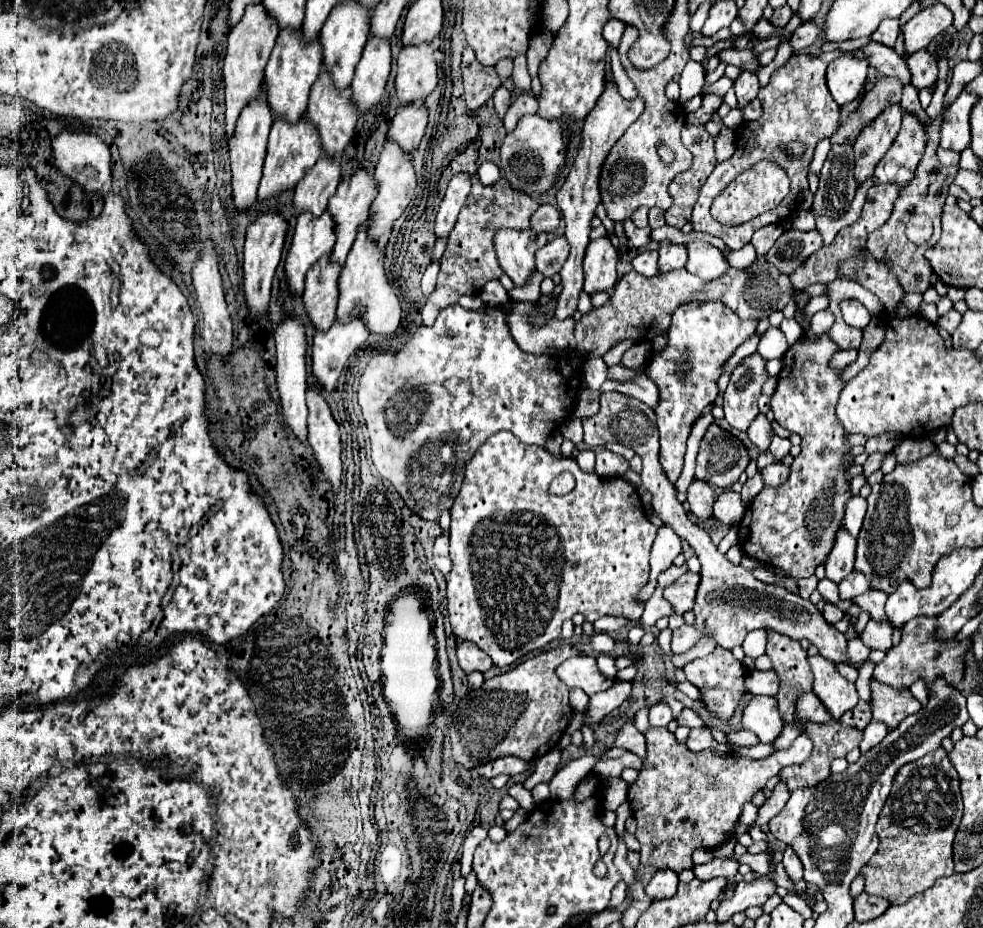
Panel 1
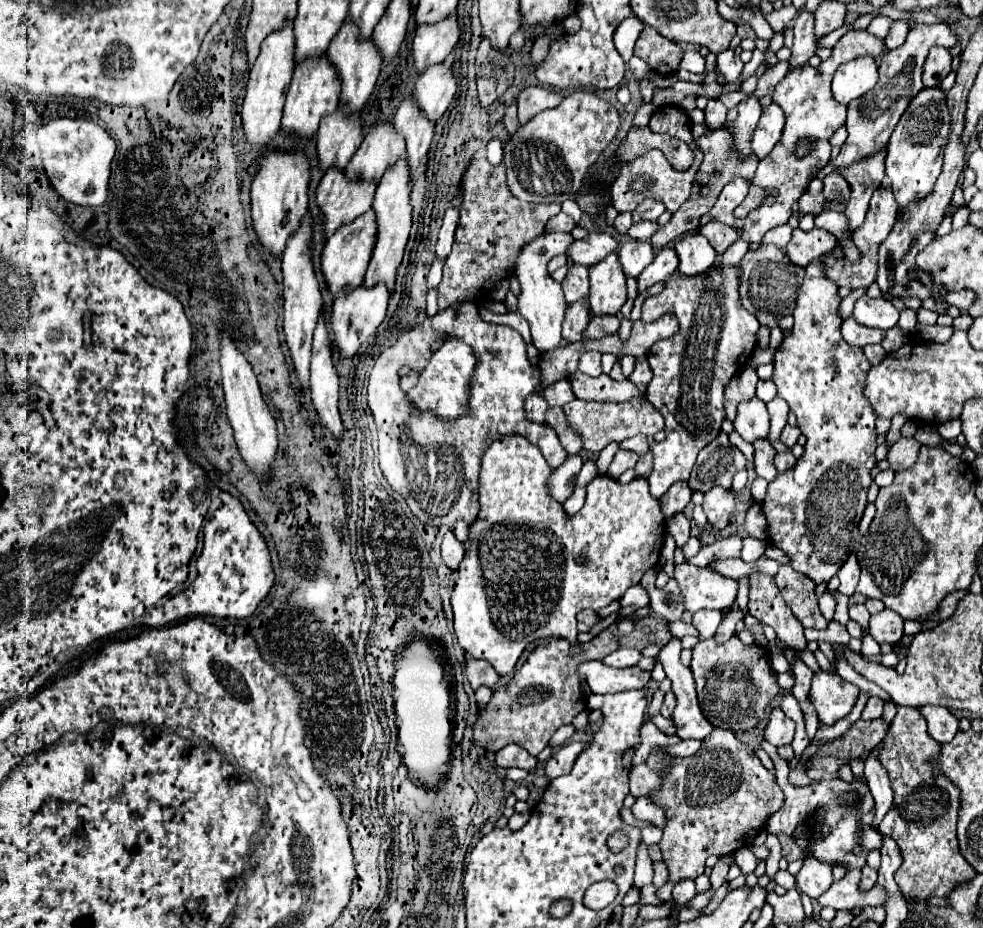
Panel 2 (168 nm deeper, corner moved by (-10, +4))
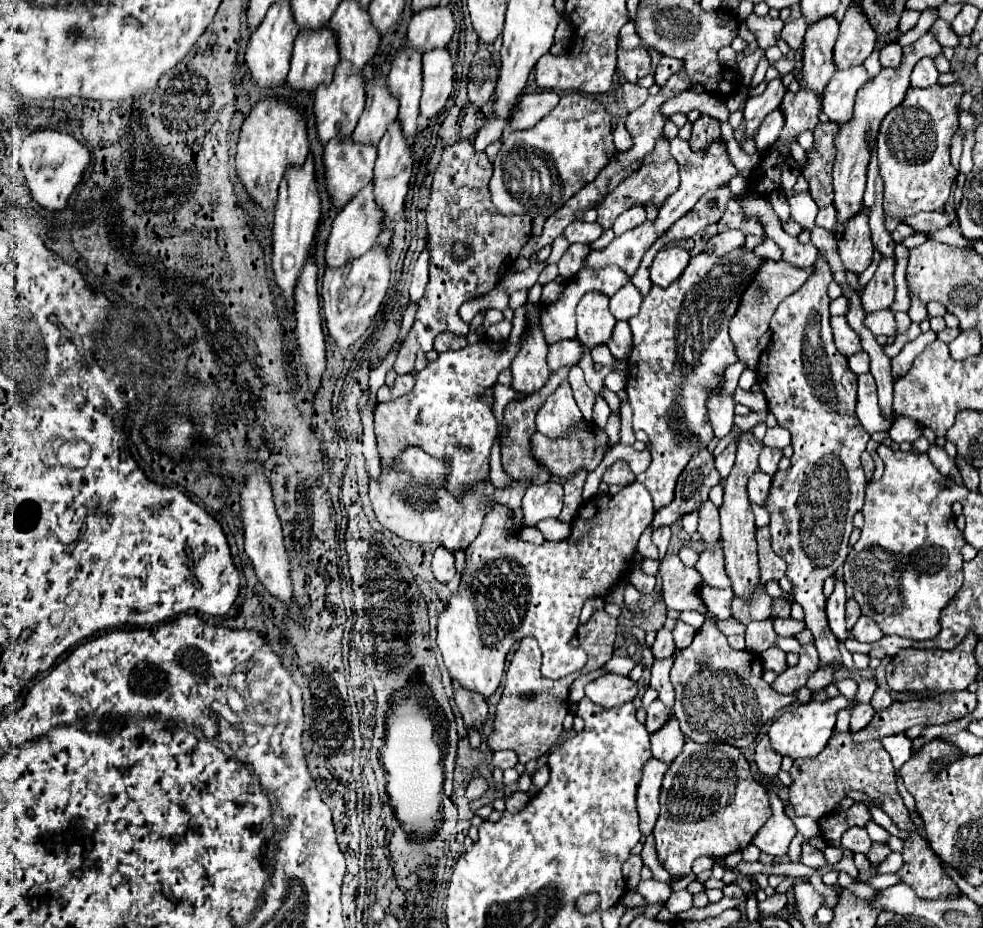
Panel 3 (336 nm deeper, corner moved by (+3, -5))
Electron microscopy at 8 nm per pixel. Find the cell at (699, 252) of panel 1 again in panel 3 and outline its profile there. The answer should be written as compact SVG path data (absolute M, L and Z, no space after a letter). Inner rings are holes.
M673 246L673 248L659 250L651 264L651 282L661 288L667 288L683 274L683 268L687 268L689 260L691 256L683 248Z

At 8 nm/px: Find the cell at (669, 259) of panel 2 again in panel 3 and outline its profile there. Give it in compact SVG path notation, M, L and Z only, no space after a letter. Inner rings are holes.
M627 282L615 296L611 296L611 306L609 308L611 308L611 312L617 320L629 320L635 314L639 314L641 302L643 302L643 296L637 290L637 286Z

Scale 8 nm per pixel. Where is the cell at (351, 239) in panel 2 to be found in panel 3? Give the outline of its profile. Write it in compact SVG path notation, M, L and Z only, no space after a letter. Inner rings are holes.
M371 184L367 188L363 188L333 220L333 228L331 228L331 234L327 238L327 246L325 246L325 268L339 268L343 266L345 262L351 262L353 258L359 258L363 256L365 252L369 252L375 242L377 242L377 236L381 232L381 210L377 208L375 204L375 198L373 198L373 190L371 190Z

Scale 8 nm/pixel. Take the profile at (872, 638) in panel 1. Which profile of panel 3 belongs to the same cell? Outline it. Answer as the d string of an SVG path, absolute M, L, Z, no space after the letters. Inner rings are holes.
M861 616L859 620L857 620L857 624L853 626L853 630L851 630L851 634L859 640L859 642L877 642L877 640L881 640L885 634L881 632L881 628L875 624L875 620L871 620L871 618L867 618L867 616Z

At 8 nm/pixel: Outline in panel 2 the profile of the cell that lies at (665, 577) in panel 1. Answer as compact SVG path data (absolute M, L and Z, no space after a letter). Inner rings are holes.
M732 535L734 541L728 541L728 539L730 537L702 547L702 551L696 557L692 557L690 563L700 567L707 567L713 560L738 559L740 557L740 549L742 549L742 537L740 535Z

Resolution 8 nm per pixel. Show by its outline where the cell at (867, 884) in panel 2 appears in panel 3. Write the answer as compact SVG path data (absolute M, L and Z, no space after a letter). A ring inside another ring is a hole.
M803 843L802 845L800 862L812 868L822 868L827 865L823 851L814 848L809 843Z

